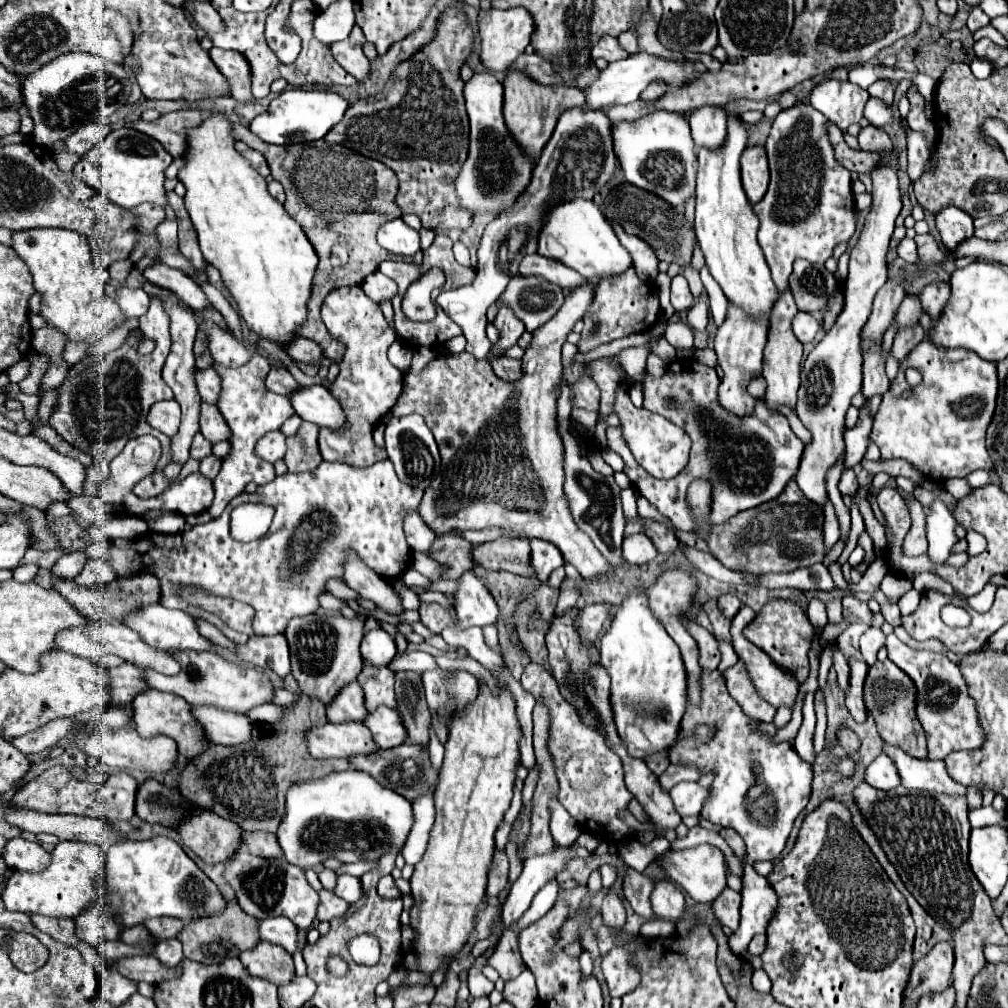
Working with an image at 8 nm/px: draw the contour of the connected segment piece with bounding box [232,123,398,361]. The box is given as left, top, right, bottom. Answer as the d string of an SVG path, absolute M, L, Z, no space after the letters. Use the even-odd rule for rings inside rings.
M242 123L232 125L232 137L236 141L244 141L266 157L272 177L284 185L286 211L300 223L320 257L320 265L314 277L312 299L308 305L308 319L306 325L298 329L298 333L322 345L326 357L340 361L344 355L344 345L336 341L328 333L322 319L318 319L320 305L334 287L360 285L364 277L374 273L382 261L394 259L394 255L382 249L376 241L376 231L386 221L386 211L398 211L398 207L394 205L394 171L380 161L360 157L358 153L342 145L328 147L324 141L284 147L270 145L258 135L254 135L248 125Z

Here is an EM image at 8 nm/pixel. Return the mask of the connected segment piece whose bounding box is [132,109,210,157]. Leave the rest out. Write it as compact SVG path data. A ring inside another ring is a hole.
M186 109L186 111L174 111L162 115L154 123L146 123L142 119L134 121L134 129L140 129L140 133L146 133L160 141L172 157L182 157L186 153L186 133L192 127L198 127L210 113L202 113L198 109Z

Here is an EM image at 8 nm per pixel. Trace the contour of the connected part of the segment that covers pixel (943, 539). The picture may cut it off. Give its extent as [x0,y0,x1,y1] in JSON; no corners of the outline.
[926,501,959,563]

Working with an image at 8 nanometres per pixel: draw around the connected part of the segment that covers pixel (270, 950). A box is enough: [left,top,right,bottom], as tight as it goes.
[240,941,296,987]

